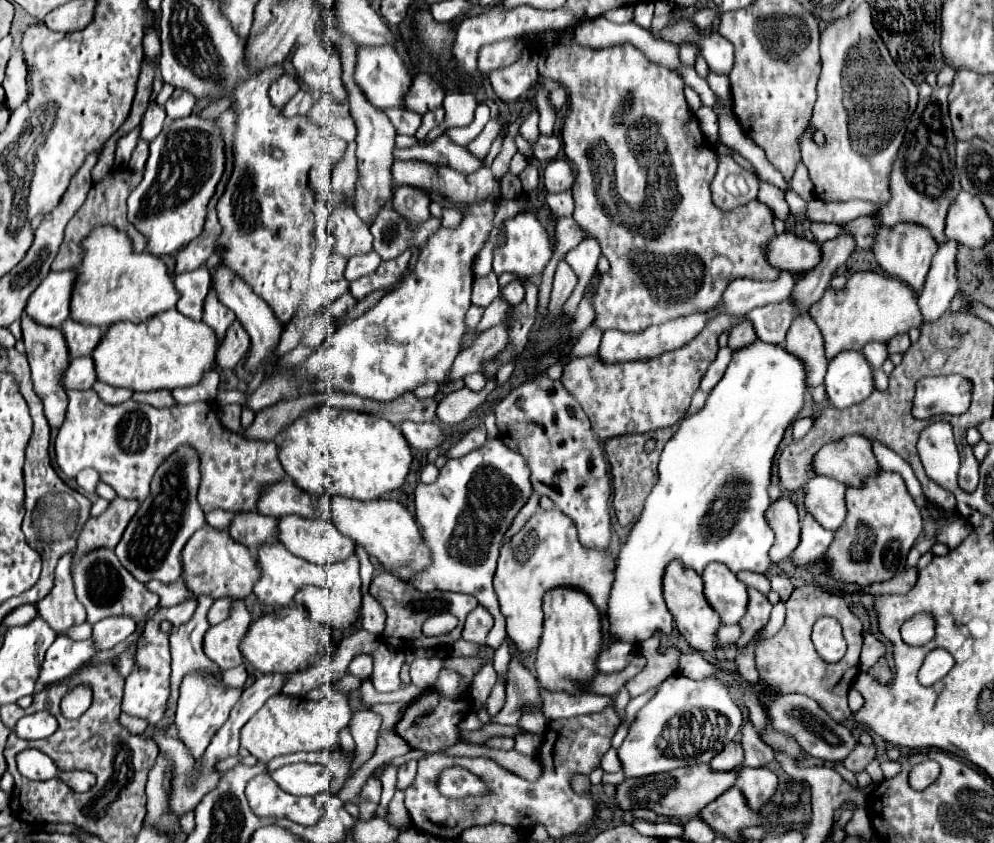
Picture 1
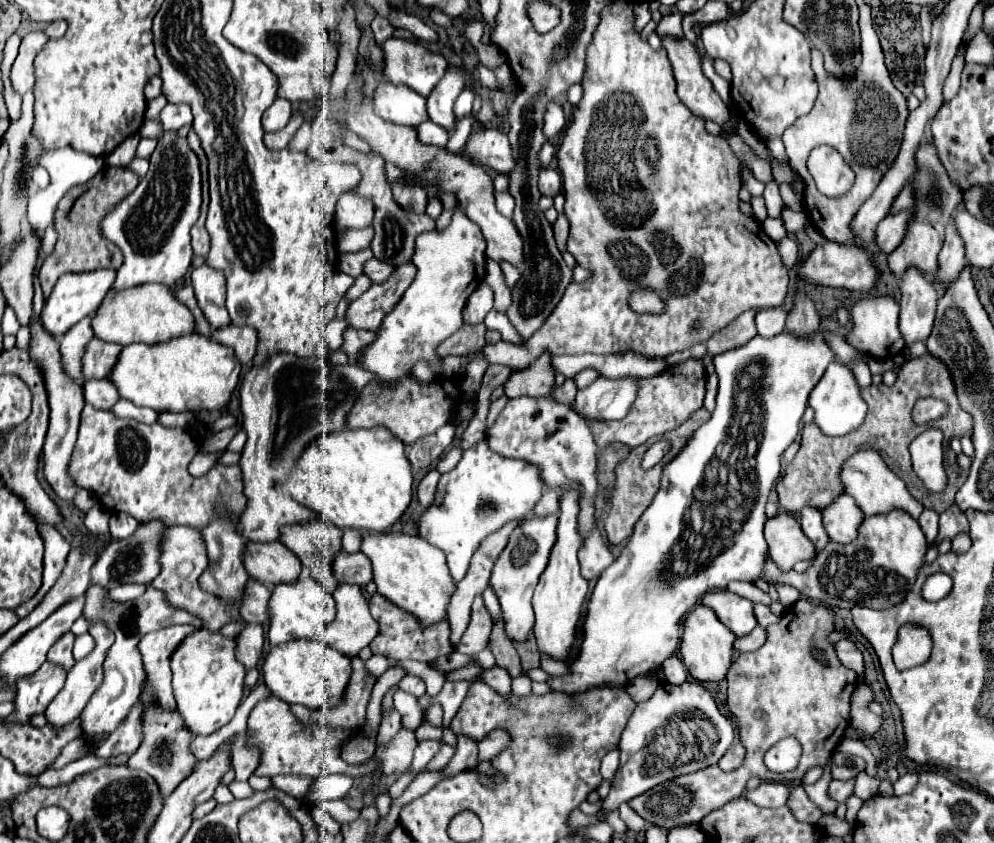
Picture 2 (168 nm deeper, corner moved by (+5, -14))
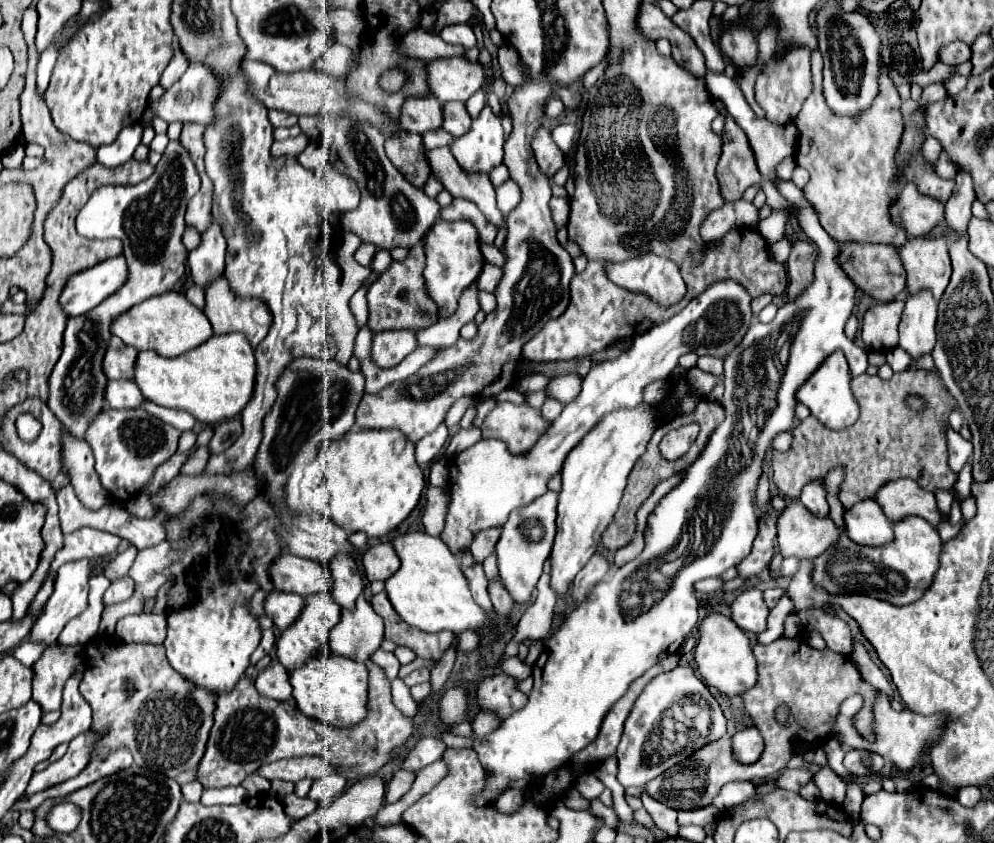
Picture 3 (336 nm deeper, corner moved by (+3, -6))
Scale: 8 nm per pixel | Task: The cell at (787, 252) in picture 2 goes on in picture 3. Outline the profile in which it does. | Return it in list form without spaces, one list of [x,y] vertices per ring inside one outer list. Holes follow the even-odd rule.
[[[780,239],[778,243],[774,243],[770,249],[770,257],[776,261],[776,263],[786,263],[788,259],[788,251],[790,251],[790,241],[788,239]]]

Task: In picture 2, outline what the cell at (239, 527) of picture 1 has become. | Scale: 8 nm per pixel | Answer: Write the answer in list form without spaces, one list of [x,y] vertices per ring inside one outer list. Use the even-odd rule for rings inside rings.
[[[246,543],[242,553],[242,563],[250,577],[260,579],[260,583],[282,583],[294,581],[302,569],[298,557],[282,543]]]

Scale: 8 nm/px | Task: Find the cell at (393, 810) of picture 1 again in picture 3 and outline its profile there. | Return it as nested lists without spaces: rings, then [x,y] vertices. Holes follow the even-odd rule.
[[[402,769],[396,771],[386,789],[386,803],[396,803],[402,795],[406,795],[410,791],[412,783],[414,783],[414,773],[408,773]]]

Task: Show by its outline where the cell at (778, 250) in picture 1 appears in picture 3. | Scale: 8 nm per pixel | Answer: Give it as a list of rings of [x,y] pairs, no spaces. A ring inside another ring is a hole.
[[[846,243],[844,255],[840,255],[840,263],[844,263],[844,269],[848,271],[848,275],[854,279],[858,287],[870,293],[878,301],[892,301],[900,291],[906,289],[906,271],[898,255],[898,249],[892,245]]]

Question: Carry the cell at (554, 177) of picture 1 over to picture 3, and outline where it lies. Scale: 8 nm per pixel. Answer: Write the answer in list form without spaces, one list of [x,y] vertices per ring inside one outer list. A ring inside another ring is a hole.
[[[540,125],[532,137],[532,151],[536,163],[540,165],[540,171],[548,177],[552,177],[564,165],[564,153],[556,147],[550,137],[550,129],[544,125]]]

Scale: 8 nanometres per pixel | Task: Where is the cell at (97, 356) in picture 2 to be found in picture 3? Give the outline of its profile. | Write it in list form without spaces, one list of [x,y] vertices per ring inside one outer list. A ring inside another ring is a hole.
[[[112,337],[108,355],[104,359],[104,373],[108,375],[108,379],[134,379],[136,357],[136,347],[128,347],[120,343],[120,339]]]

